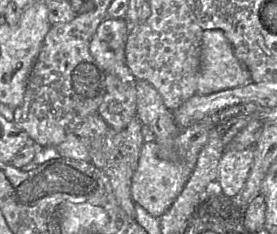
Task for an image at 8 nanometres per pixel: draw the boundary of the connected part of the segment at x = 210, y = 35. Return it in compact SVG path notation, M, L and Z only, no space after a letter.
M220 29L204 30L196 93L210 94L251 81L249 70L235 56L225 33Z

